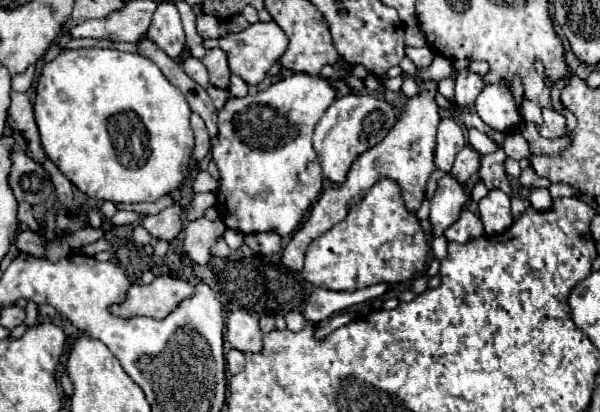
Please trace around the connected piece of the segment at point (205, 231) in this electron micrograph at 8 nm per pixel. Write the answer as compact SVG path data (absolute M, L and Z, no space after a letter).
M199 217L195 221L187 221L185 239L183 239L185 255L197 265L207 265L209 257L211 257L209 247L223 233L225 233L225 225L221 221L215 223L205 217Z

